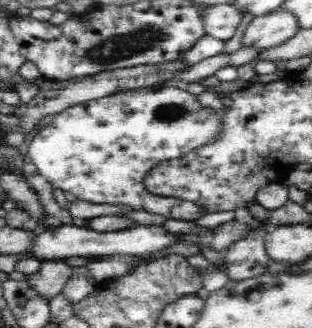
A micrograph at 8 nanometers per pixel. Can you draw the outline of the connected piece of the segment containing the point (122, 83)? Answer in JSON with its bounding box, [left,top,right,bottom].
[20,61,187,132]

